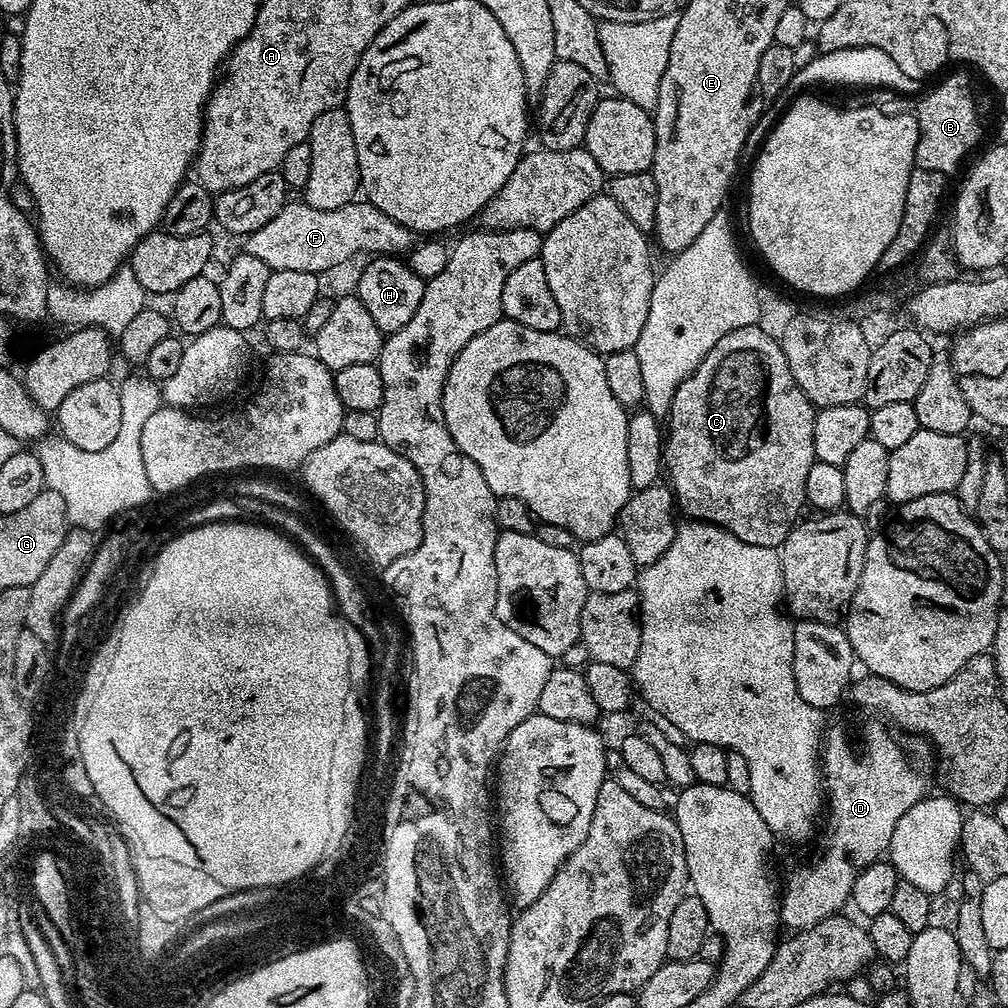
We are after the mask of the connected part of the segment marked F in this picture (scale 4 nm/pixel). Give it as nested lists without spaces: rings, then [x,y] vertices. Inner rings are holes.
[[[289,202],[266,226],[243,237],[242,244],[247,255],[262,258],[273,272],[306,270],[324,274],[327,268],[336,268],[363,252],[385,256],[408,254],[416,248],[418,236],[367,202],[353,202],[338,210],[314,210],[314,206],[303,202]]]

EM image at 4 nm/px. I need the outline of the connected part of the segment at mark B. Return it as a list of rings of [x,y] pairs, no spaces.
[[[948,76],[933,92],[926,92],[919,97],[920,105],[914,109],[920,127],[916,167],[951,174],[980,140],[980,116],[972,101],[972,88],[964,76]]]

